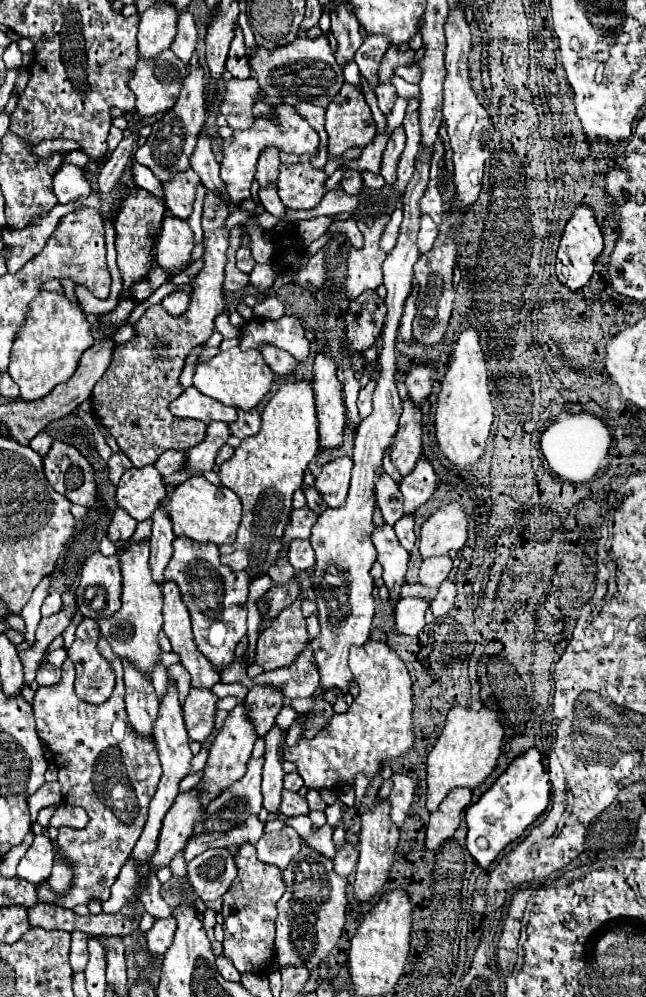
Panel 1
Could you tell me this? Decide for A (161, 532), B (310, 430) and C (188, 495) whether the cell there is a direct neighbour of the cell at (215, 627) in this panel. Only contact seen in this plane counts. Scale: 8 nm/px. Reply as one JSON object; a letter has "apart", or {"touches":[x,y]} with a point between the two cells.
{"A":{"touches":[170,557]},"B":{"touches":[230,568]},"C":{"touches":[196,540]}}

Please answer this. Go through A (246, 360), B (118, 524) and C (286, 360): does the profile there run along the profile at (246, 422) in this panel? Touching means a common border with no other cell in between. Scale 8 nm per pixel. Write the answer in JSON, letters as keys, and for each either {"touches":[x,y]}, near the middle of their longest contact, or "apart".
{"A":{"touches":[245,411]},"B":"apart","C":"apart"}

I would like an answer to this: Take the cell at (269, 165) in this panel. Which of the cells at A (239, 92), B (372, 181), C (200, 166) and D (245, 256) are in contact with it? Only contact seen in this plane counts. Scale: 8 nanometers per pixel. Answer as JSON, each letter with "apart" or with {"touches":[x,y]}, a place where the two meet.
{"A":"apart","B":"apart","C":"apart","D":"apart"}

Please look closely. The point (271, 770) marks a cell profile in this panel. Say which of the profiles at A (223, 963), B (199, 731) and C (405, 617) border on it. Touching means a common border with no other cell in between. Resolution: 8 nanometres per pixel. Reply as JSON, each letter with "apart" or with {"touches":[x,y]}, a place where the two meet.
{"A":"apart","B":"apart","C":"apart"}

